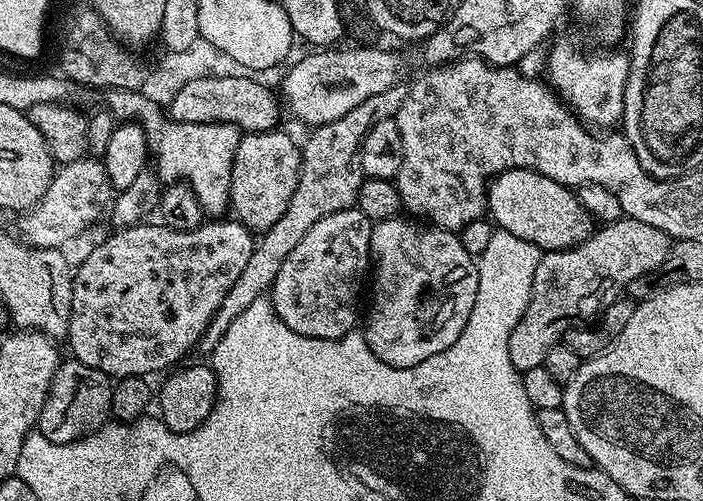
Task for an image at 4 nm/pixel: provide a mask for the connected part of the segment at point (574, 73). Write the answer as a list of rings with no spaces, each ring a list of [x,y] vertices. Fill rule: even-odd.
[[[564,40],[546,52],[546,80],[558,93],[561,100],[576,113],[585,125],[596,130],[608,130],[611,124],[619,125],[624,118],[624,95],[628,81],[628,56],[620,50],[600,50],[593,56],[587,56],[580,48],[575,48],[570,41]]]

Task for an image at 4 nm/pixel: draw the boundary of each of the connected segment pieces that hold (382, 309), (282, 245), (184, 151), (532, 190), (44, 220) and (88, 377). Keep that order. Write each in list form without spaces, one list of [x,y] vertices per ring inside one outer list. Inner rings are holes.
[[[412,218],[378,220],[372,226],[370,250],[374,257],[374,279],[370,284],[372,309],[368,321],[362,324],[362,331],[376,357],[395,368],[409,368],[454,346],[470,318],[470,310],[474,310],[474,298],[478,294],[477,261],[462,250],[459,235]]]
[[[403,83],[395,84],[390,90],[382,90],[382,94],[374,94],[374,98],[366,98],[366,102],[354,106],[350,114],[342,114],[342,118],[334,122],[317,124],[309,131],[312,133],[309,134],[308,141],[303,141],[302,144],[300,177],[294,196],[282,218],[255,241],[246,267],[242,269],[242,274],[238,274],[234,286],[230,286],[226,298],[222,298],[222,306],[218,306],[204,331],[204,337],[198,345],[199,351],[211,354],[218,346],[222,334],[230,330],[230,322],[234,322],[234,318],[238,318],[238,314],[242,314],[246,306],[251,306],[271,289],[274,278],[278,278],[278,270],[282,270],[282,262],[286,262],[290,250],[294,250],[294,246],[302,242],[303,236],[310,231],[310,226],[314,226],[314,222],[326,218],[326,214],[338,214],[338,210],[346,210],[355,205],[358,190],[366,178],[360,169],[362,142],[373,124],[377,124],[379,120],[391,120],[398,114],[407,93],[408,88]]]
[[[109,88],[103,93],[103,107],[111,112],[117,121],[142,126],[148,139],[154,172],[161,181],[183,181],[194,190],[205,217],[223,217],[232,203],[231,171],[234,170],[235,150],[240,142],[241,130],[233,124],[183,124],[174,121],[165,115],[161,105],[159,108],[154,101],[147,100],[144,94],[140,90],[131,92],[121,88]]]
[[[511,168],[499,172],[488,182],[487,215],[501,232],[515,234],[525,242],[536,245],[544,252],[557,252],[578,246],[587,240],[594,231],[594,221],[591,214],[578,202],[575,191],[566,184],[554,182],[554,178],[546,178],[546,174],[538,174],[529,168]]]
[[[96,158],[75,160],[61,164],[52,173],[52,181],[39,204],[27,209],[19,217],[18,235],[33,248],[63,249],[64,244],[80,236],[113,203],[114,189],[110,178],[106,178],[103,163]]]
[[[75,358],[65,359],[54,374],[54,382],[40,411],[38,431],[55,444],[69,444],[97,432],[112,416],[113,383],[113,377],[102,370],[94,370],[94,366],[86,366]]]

